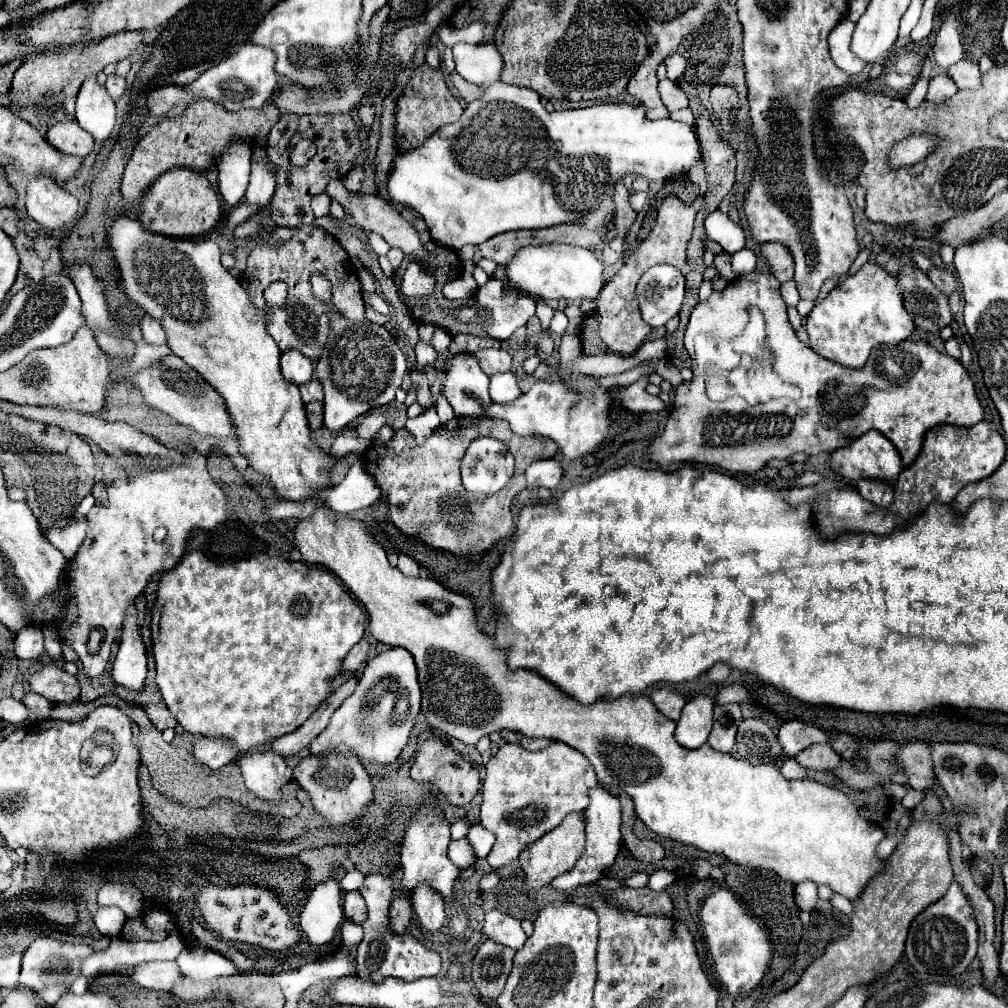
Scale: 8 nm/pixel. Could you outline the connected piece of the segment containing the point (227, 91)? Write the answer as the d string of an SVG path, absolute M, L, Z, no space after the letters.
M243 44L233 56L225 58L223 62L211 66L203 74L199 74L189 84L163 84L149 92L147 96L147 114L155 120L167 116L167 110L175 106L187 108L191 102L199 98L213 100L227 110L243 110L243 108L261 108L273 96L277 88L277 72L275 72L275 52L265 46L257 44Z

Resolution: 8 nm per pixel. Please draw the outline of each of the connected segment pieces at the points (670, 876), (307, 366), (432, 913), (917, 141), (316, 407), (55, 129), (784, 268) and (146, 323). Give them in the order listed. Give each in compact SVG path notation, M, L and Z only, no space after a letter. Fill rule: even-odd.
M655 870L649 880L647 880L647 888L653 890L653 892L661 892L665 890L671 882L675 880L675 874L669 872L669 870Z
M287 350L281 354L281 372L283 372L285 380L289 380L297 386L301 386L313 378L311 360L307 360L307 356L303 356L301 352L295 352L295 350Z
M419 884L419 888L415 888L411 896L411 904L417 914L417 922L425 932L437 934L443 930L443 926L447 924L447 912L437 892L433 892L427 884Z
M913 134L909 138L905 138L901 144L897 144L891 150L891 166L893 168L901 168L901 166L913 166L917 162L921 162L933 148L935 148L937 140L931 136L923 136L923 134Z
M311 402L311 404L305 404L305 412L307 412L309 428L311 428L311 430L321 428L321 422L323 422L323 404L321 404L321 402Z
M75 120L71 122L57 122L47 130L47 140L63 154L69 156L81 156L85 158L93 146L91 146L91 134L85 132Z
M767 242L763 244L763 250L761 254L765 256L767 264L771 266L771 274L779 280L779 282L785 282L785 280L793 280L793 256L789 252L789 248L785 244L779 244L779 242Z
M149 316L142 318L141 332L147 344L157 344L157 346L165 344L165 330L153 318L149 318Z

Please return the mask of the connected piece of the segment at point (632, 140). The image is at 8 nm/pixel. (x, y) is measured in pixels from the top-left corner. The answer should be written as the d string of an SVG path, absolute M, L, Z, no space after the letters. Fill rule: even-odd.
M455 44L453 46L453 60L455 60L455 70L473 84L485 86L485 94L483 98L467 104L463 116L453 122L443 126L441 130L437 130L425 144L423 148L415 148L409 150L407 154L401 154L395 158L393 162L393 170L389 174L389 198L393 202L399 204L407 204L411 208L415 208L427 228L431 238L451 250L459 250L465 244L481 244L485 240L489 240L495 234L501 232L509 232L509 230L525 230L525 228L549 228L555 224L583 224L583 228L587 230L595 230L601 226L611 226L613 224L613 216L615 216L615 202L613 202L613 192L615 192L615 184L619 180L623 180L629 174L641 174L641 176L649 176L651 180L668 180L678 178L688 174L691 168L697 166L697 162L701 160L701 144L697 138L697 132L693 126L685 124L685 122L677 122L671 118L663 118L663 120L647 120L643 114L643 106L627 106L627 104L595 104L589 108L579 108L579 110L553 110L547 112L543 108L543 104L539 102L539 94L535 94L531 88L519 88L519 86L511 86L511 84L503 84L499 82L499 70L503 68L503 60L501 54L497 52L495 44Z

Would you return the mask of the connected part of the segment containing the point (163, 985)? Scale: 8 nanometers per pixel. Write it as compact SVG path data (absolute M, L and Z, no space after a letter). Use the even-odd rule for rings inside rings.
M145 962L133 968L129 976L137 986L147 990L165 990L169 992L175 980L183 978L177 962Z

